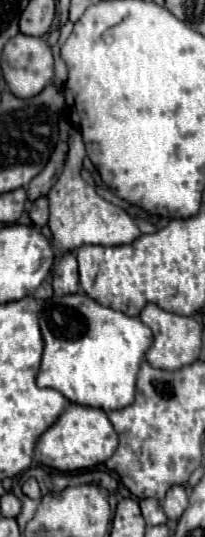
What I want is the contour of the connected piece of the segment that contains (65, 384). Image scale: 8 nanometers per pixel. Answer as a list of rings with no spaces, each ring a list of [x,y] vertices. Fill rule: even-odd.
[[[85,292],[51,296],[39,310],[43,358],[37,374],[39,388],[59,390],[69,402],[113,412],[135,398],[139,364],[153,342],[153,332],[139,320],[101,306]]]

